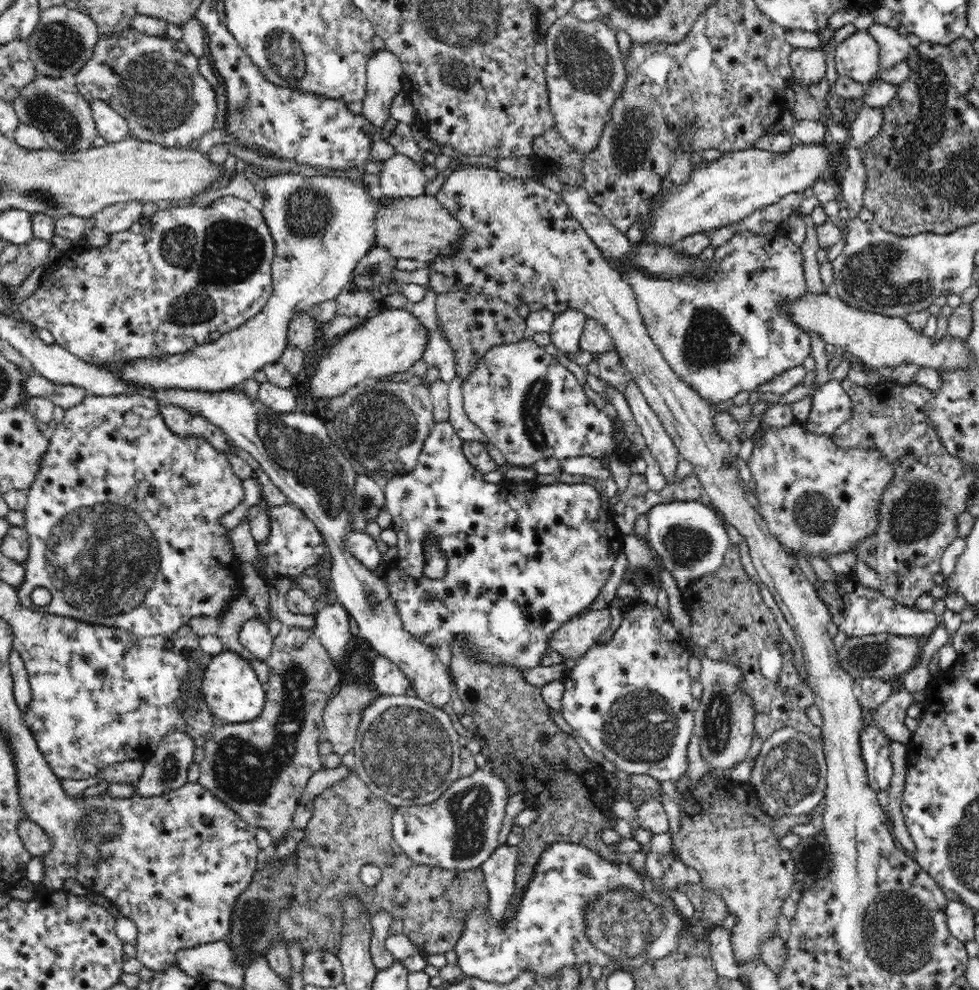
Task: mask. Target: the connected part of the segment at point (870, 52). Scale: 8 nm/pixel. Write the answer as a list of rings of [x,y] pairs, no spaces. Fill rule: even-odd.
[[[857,30],[835,48],[834,62],[839,76],[868,83],[880,69],[878,43],[868,31]]]

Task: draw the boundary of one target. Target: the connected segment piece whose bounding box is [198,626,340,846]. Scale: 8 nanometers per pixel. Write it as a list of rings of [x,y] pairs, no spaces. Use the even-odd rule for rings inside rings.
[[[296,626],[286,628],[284,633],[273,638],[272,652],[264,661],[270,673],[270,678],[264,684],[264,709],[250,723],[226,724],[212,730],[202,746],[205,756],[199,765],[198,783],[236,811],[248,825],[268,830],[275,846],[294,830],[294,812],[300,805],[298,800],[306,782],[312,774],[324,768],[318,739],[325,733],[323,713],[333,698],[334,687],[340,684],[340,671],[313,629]]]

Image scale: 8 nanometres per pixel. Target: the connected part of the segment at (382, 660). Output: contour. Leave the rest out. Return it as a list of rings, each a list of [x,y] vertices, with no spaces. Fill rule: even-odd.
[[[376,655],[371,662],[372,686],[381,695],[406,695],[413,688],[402,669],[384,655]]]

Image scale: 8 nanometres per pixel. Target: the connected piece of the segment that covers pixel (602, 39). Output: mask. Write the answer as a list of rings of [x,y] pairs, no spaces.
[[[574,14],[557,18],[543,34],[547,50],[544,66],[549,105],[555,128],[570,147],[586,155],[598,148],[614,102],[626,86],[627,71],[615,29],[601,21],[584,22]]]

